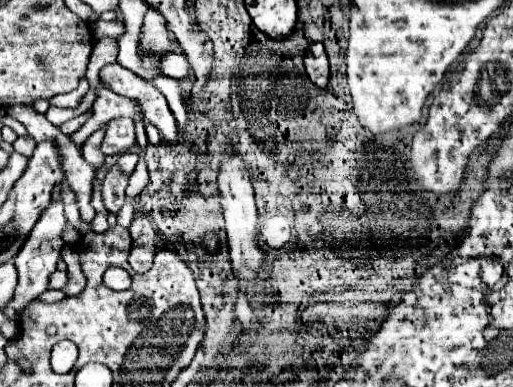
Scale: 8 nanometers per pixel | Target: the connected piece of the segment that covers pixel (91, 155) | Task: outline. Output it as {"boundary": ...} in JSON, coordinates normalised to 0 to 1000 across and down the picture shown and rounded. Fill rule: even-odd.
{"boundary":[[[199,331],[187,336],[187,341],[172,357],[172,367],[160,377],[160,403],[164,403],[164,413],[168,413],[172,424],[179,424],[183,434],[195,434],[195,429],[203,424],[203,408],[207,408],[207,403],[199,403],[199,393],[195,393],[195,367],[199,367]]]}

